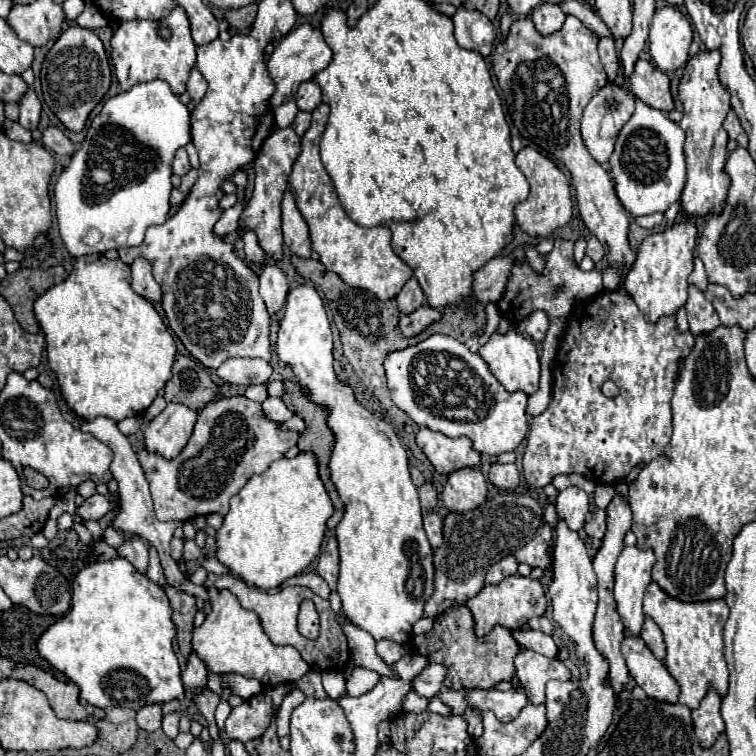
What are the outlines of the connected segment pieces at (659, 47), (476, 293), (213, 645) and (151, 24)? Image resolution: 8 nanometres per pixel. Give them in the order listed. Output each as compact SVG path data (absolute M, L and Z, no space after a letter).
M665 5L655 11L649 33L649 53L661 71L675 71L685 65L691 41L691 23L675 5Z
M495 257L487 261L481 269L473 273L473 287L471 287L471 299L487 303L501 299L505 291L505 275L509 275L509 267L513 267L511 257Z
M207 589L213 609L205 617L203 625L193 629L193 651L205 661L209 671L221 675L229 671L237 671L241 675L249 675L259 679L265 687L279 683L295 683L305 673L309 673L309 665L303 661L295 647L279 647L273 645L267 633L261 627L261 619L257 613L243 609L237 597L227 589Z
M175 7L169 17L161 21L135 19L121 23L111 39L111 57L121 89L127 91L137 83L163 79L171 85L175 95L185 93L189 71L195 67L195 43L187 25L187 13L183 7Z

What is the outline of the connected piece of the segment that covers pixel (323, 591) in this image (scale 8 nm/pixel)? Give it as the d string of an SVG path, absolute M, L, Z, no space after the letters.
M301 573L301 575L297 575L297 577L287 579L280 587L285 588L296 585L309 587L315 595L319 595L319 597L323 597L323 599L329 599L329 593L331 593L329 587L327 587L327 583L325 583L317 573Z

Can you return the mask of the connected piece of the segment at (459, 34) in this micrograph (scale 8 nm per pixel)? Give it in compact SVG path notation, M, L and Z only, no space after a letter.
M461 5L457 7L457 13L453 15L453 23L455 23L455 39L461 47L475 49L483 57L491 53L497 31L483 13Z

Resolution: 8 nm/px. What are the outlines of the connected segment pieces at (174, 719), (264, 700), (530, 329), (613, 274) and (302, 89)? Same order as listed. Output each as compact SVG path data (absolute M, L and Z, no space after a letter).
M173 711L173 713L167 713L163 717L163 733L169 737L169 739L175 739L177 733L179 733L179 719L181 719L181 711Z
M265 693L253 695L251 699L231 709L225 721L225 733L229 739L237 739L241 743L253 741L267 731L271 717L273 717L271 699Z
M539 313L539 317L531 317L531 315L529 315L529 319L525 319L525 321L521 321L521 323L517 325L517 329L519 329L521 333L527 333L527 335L533 337L535 341L543 341L543 339L545 339L547 327L549 327L549 319L545 319L545 315L541 315L541 313Z
M605 267L605 271L603 271L603 287L605 287L607 291L615 291L619 283L621 283L621 275L619 275L615 269Z
M303 81L295 95L297 107L301 111L313 111L321 103L321 89L315 81Z

